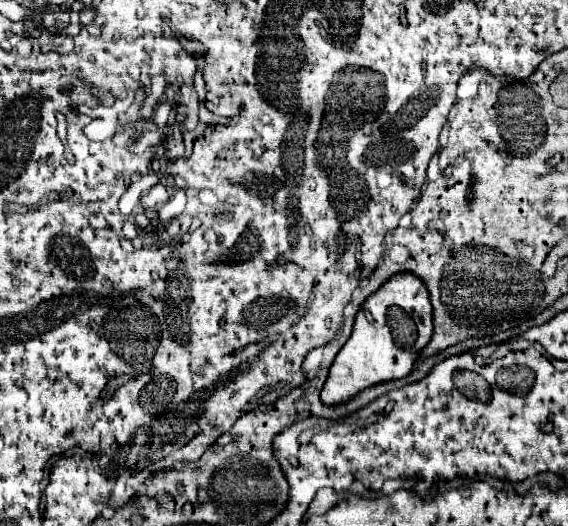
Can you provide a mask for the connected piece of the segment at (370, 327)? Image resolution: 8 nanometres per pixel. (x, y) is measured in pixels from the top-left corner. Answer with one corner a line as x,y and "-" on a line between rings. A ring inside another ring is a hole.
398,274
390,278
388,282
384,282
384,286
380,286
378,292
374,292
374,296
370,296
362,304
360,312
356,314
352,336
342,346
330,368
326,386
322,390
322,402
326,402
326,406
346,404
356,394
360,394
370,386
406,378
414,370
420,350
430,342
430,338
432,338
432,306
426,286
412,274
-
392,306
402,308
414,322
416,330
410,334
410,338
396,340
392,328
388,326
388,310

